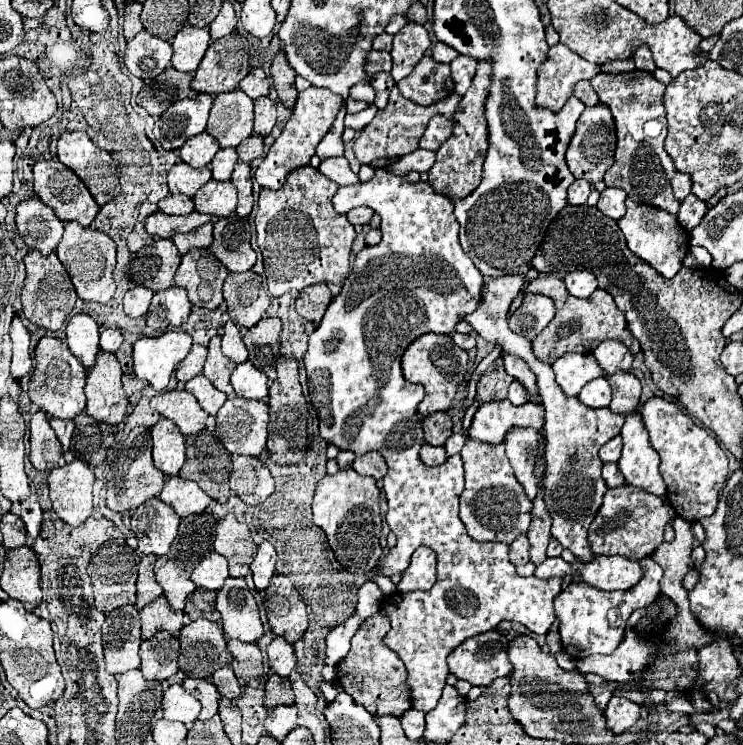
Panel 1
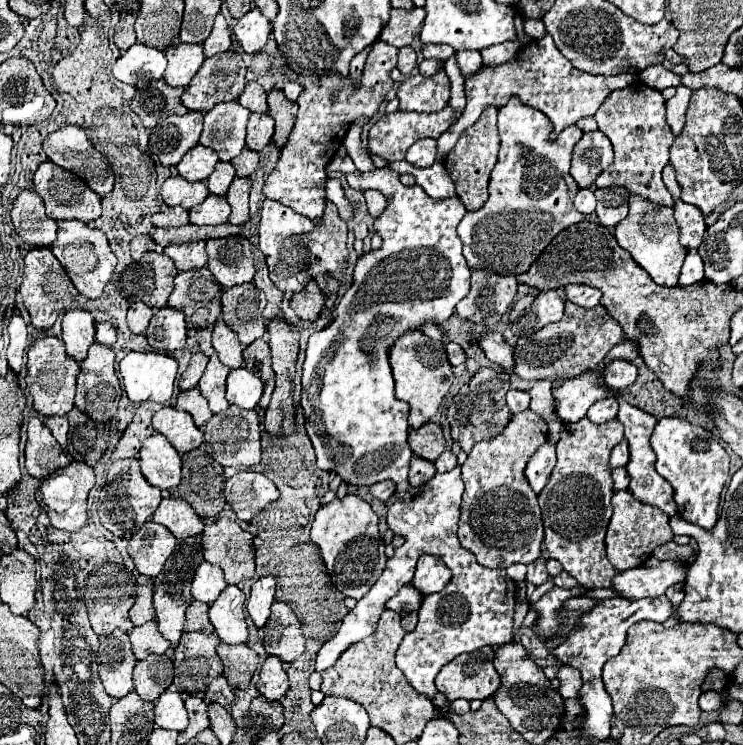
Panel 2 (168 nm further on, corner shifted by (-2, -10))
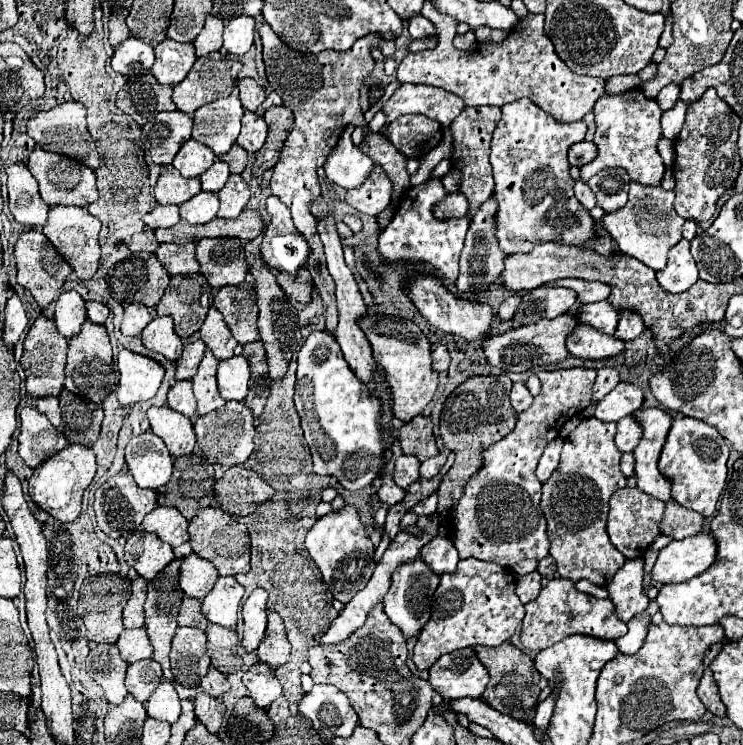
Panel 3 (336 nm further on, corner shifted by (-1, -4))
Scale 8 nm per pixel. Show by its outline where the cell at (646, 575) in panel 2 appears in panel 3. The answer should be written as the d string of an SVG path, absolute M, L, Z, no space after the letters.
M711 532L671 542L659 552L657 564L653 568L653 582L685 582L699 576L715 562L715 550L717 542Z

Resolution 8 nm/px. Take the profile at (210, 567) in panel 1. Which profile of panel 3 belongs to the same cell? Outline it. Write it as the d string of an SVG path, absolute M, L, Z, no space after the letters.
M197 554L183 558L179 568L179 586L187 596L203 600L211 592L217 578L217 568L211 562L199 558Z

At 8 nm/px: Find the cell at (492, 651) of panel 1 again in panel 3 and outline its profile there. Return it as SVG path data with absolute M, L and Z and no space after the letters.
M463 648L441 656L429 668L429 684L443 700L455 698L481 698L489 674L485 666L477 660L473 648Z

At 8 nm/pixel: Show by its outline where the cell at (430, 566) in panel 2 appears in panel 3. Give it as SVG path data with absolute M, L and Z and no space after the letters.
M435 536L431 542L427 542L421 548L421 554L425 558L425 562L437 572L437 574L445 574L445 572L455 572L457 568L457 548L451 544L449 538L445 536Z

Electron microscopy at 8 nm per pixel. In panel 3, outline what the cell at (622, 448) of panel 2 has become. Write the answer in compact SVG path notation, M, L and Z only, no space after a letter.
M625 416L623 420L617 422L617 436L615 444L621 452L633 452L635 446L641 442L641 424L637 422L635 416Z

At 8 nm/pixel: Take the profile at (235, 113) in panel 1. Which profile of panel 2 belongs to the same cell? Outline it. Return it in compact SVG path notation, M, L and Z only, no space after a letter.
M236 100L214 106L204 116L204 130L200 144L218 152L220 160L230 162L246 146L246 122L250 110L240 106Z

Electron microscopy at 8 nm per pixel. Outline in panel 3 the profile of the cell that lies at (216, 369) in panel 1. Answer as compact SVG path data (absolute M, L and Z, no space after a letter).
M205 350L205 356L199 364L199 370L191 378L193 394L197 398L197 416L203 416L211 410L225 406L225 400L221 398L221 394L217 390L217 380L215 380L217 364L219 364L219 360L209 350Z

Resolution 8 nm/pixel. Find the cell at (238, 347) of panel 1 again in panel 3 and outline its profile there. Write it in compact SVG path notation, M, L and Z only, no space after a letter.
M211 308L207 312L207 318L199 330L201 340L207 344L207 348L215 354L217 360L225 360L231 358L235 354L235 338L231 336L227 324L223 322L221 314L217 312L217 308Z

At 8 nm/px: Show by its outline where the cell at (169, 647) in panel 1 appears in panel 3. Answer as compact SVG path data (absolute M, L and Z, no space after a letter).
M149 658L149 660L139 660L135 664L129 664L125 686L127 686L127 692L135 696L135 700L145 704L161 680L163 680L163 672L159 664L155 664L155 660Z

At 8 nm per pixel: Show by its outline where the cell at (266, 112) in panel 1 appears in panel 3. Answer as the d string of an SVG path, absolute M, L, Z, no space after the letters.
M245 112L243 114L243 128L241 134L237 138L237 144L241 148L245 148L245 152L255 154L257 150L261 150L261 146L265 144L265 136L267 136L267 124L261 116L257 116L255 112Z

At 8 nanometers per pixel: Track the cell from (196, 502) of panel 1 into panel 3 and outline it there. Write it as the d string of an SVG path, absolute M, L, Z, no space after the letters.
M157 506L143 518L143 530L159 536L159 540L171 544L173 548L189 540L187 526L189 522L181 516L181 512L175 512L171 506Z

